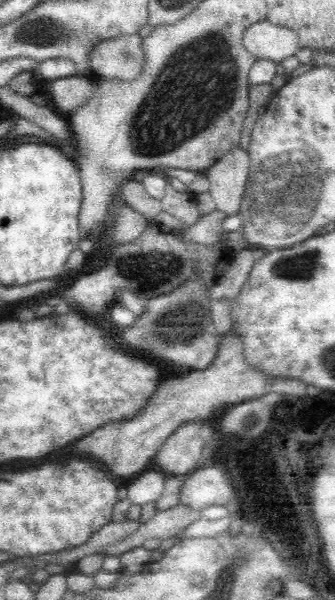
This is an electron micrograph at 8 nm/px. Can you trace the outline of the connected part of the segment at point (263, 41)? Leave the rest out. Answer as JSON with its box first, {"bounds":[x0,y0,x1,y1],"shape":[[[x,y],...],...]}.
{"bounds":[242,19,300,63],"shape":[[[267,19],[249,25],[242,41],[257,59],[266,58],[277,63],[300,50],[294,30],[274,25]]]}

